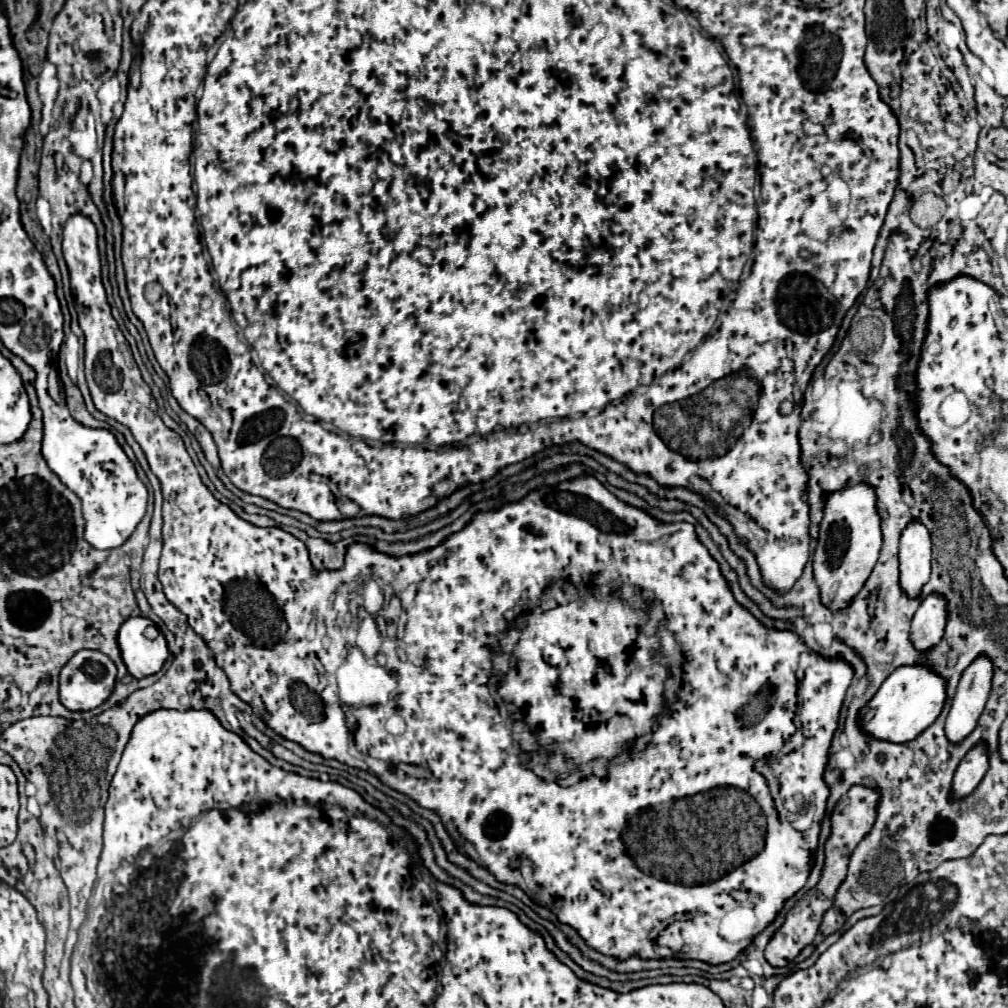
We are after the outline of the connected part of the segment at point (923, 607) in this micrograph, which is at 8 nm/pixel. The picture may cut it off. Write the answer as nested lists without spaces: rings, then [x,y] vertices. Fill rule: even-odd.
[[[929,594],[921,600],[913,624],[911,624],[911,640],[917,650],[927,650],[935,646],[943,638],[943,630],[947,624],[947,598],[941,594]]]

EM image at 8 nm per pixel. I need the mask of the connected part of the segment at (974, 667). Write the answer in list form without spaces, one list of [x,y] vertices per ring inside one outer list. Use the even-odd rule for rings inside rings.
[[[983,654],[977,656],[963,672],[945,722],[945,734],[951,742],[961,742],[977,726],[991,692],[991,678],[993,662]]]

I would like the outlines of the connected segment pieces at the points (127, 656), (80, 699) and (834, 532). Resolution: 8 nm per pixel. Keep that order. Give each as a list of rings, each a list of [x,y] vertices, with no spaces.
[[[137,616],[129,618],[119,630],[121,656],[125,666],[129,668],[129,674],[135,678],[145,678],[159,672],[169,656],[167,640],[161,632],[153,640],[145,636],[145,630],[151,624],[153,622],[149,618]]]
[[[79,650],[61,670],[61,704],[69,710],[93,710],[101,706],[113,692],[117,678],[117,666],[111,662],[109,656],[97,650]]]
[[[867,482],[845,486],[829,494],[819,526],[819,542],[813,556],[813,572],[821,590],[821,602],[833,610],[847,606],[863,588],[881,550],[881,518],[877,514],[875,490]]]

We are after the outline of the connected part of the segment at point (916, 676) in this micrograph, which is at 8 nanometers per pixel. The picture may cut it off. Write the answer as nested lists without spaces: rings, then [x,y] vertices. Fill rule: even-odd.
[[[927,664],[899,666],[881,684],[881,688],[871,698],[871,702],[861,710],[861,716],[865,714],[871,716],[863,724],[863,728],[879,740],[909,742],[937,720],[937,716],[943,710],[945,700],[947,700],[947,682],[945,678],[939,678],[939,674],[935,674],[935,670],[931,670]]]

